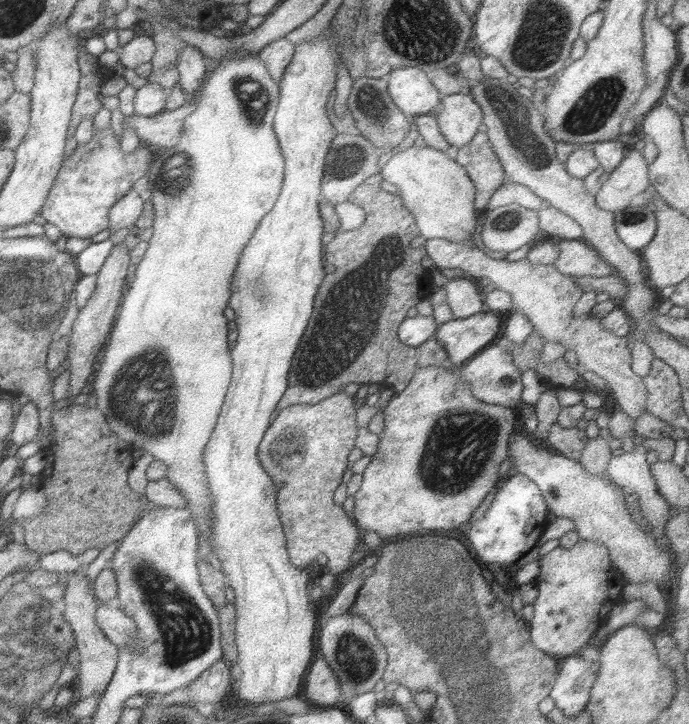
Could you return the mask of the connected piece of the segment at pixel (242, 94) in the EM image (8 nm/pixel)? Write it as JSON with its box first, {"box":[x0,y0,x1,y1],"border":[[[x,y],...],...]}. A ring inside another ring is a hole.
{"box":[89,54,285,534],"border":[[[257,54],[223,58],[217,68],[209,70],[195,102],[197,108],[183,120],[177,144],[171,150],[161,150],[145,174],[155,210],[153,236],[121,300],[105,342],[101,368],[93,372],[89,392],[95,398],[95,408],[105,416],[105,426],[117,440],[131,444],[135,450],[145,448],[145,454],[167,464],[167,480],[185,496],[187,506],[195,506],[193,516],[203,534],[205,520],[209,520],[209,488],[205,488],[201,456],[221,414],[233,374],[231,350],[227,348],[229,322],[223,314],[231,296],[229,284],[245,242],[281,194],[285,158],[273,130],[279,84]]]}

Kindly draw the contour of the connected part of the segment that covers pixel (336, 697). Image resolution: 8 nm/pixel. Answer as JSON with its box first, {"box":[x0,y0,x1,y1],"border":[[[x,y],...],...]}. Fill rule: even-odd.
{"box":[303,656,341,708],"border":[[[317,656],[317,660],[311,662],[309,672],[305,676],[305,690],[303,696],[307,702],[311,702],[315,708],[331,708],[339,706],[341,702],[341,686],[335,676],[335,672],[329,668],[323,656]]]}

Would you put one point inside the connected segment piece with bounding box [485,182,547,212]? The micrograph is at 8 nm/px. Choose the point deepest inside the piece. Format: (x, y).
(509, 194)

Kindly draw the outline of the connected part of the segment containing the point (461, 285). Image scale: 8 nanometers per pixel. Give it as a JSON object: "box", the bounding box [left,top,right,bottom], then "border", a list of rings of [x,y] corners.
{"box":[443,280,485,320],"border":[[[453,280],[443,286],[445,302],[451,308],[455,320],[481,314],[485,310],[485,296],[481,288],[469,280]]]}

